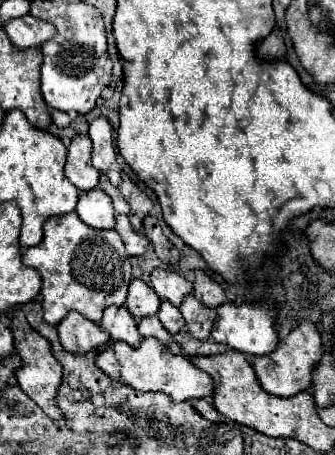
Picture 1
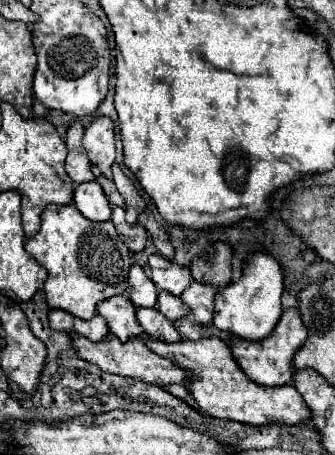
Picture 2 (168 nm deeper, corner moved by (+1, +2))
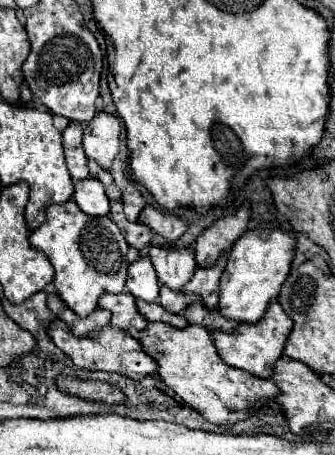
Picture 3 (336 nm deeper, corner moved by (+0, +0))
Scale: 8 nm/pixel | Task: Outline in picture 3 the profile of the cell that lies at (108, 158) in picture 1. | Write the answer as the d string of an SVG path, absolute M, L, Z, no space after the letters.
M97 112L83 132L83 150L87 158L93 158L101 168L109 170L113 158L119 154L119 132L121 122L117 116Z

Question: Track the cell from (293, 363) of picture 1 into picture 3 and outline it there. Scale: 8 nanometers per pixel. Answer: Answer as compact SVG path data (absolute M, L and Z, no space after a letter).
M273 302L267 306L267 312L261 318L261 322L253 322L253 324L241 322L231 334L217 330L217 332L211 332L211 338L225 364L229 364L233 368L243 368L259 378L269 378L273 374L273 366L275 366L277 358L283 352L283 346L287 342L291 328L293 328L293 320L283 312L279 302Z

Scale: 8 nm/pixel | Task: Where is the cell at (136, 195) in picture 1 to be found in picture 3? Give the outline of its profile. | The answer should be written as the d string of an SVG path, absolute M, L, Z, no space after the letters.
M119 158L113 160L113 166L111 166L111 176L117 184L117 188L123 192L123 206L125 206L125 216L129 222L135 222L139 212L145 208L145 198L141 196L141 192L137 190L137 186L123 174L123 162Z

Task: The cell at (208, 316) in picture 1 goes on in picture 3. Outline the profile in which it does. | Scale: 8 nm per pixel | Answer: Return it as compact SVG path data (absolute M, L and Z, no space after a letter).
M221 254L217 258L215 266L197 268L193 278L181 290L185 290L185 294L193 292L193 294L201 296L207 308L211 308L211 310L217 308L217 302L219 302L219 278L221 278L225 266L227 266L227 256Z

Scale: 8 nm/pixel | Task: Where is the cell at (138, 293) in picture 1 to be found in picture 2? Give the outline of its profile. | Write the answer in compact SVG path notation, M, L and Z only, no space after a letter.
M134 264L130 268L128 288L126 288L124 296L128 296L128 300L138 308L154 308L156 306L158 290L156 290L156 286L150 282L146 272L138 264Z

